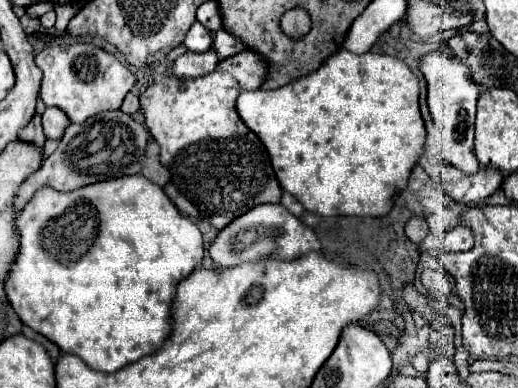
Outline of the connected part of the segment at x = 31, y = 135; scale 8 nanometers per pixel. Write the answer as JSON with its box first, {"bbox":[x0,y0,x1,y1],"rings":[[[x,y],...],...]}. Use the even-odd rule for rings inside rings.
{"bbox":[19,116,45,148],"rings":[[[33,116],[33,120],[31,120],[31,124],[27,124],[25,128],[23,128],[23,132],[19,132],[19,140],[23,140],[23,142],[27,142],[27,144],[35,144],[37,148],[43,148],[43,144],[45,144],[45,134],[43,134],[43,128],[41,128],[41,116]]]}

